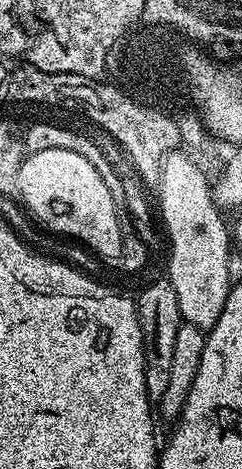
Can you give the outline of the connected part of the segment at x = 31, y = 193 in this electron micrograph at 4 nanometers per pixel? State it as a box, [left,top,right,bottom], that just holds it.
[16,146,121,261]

